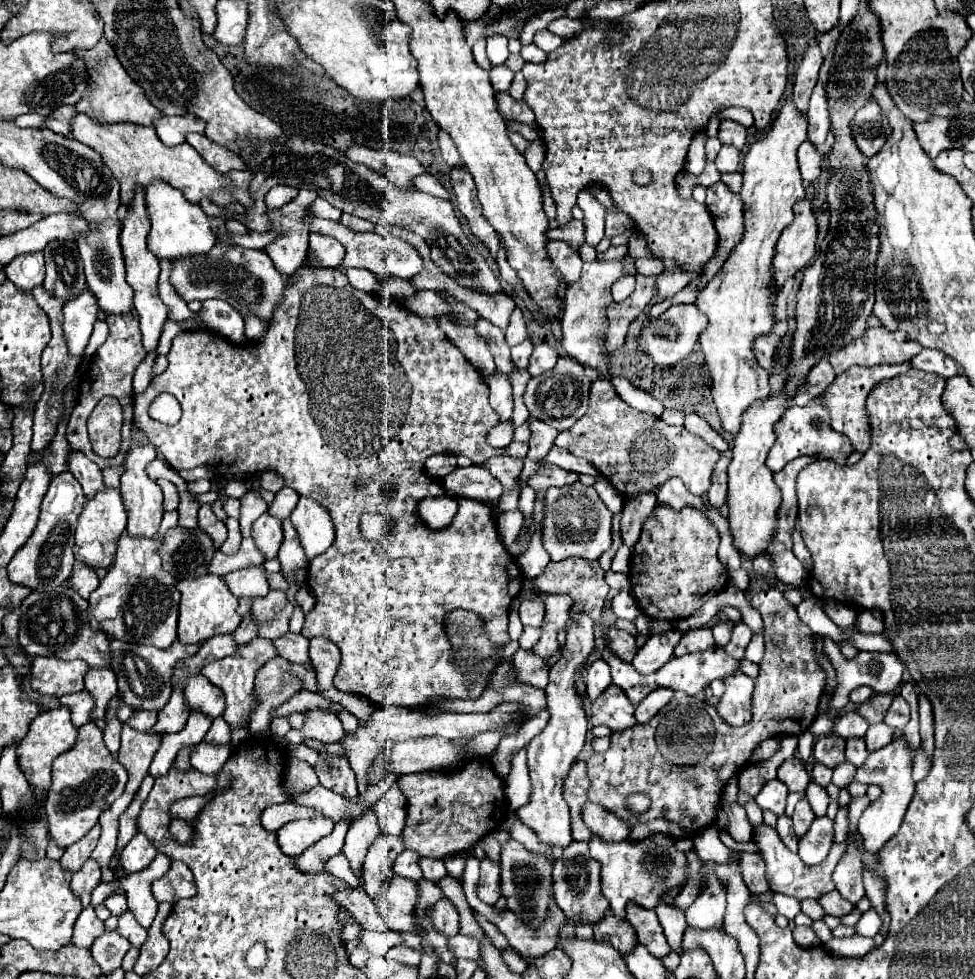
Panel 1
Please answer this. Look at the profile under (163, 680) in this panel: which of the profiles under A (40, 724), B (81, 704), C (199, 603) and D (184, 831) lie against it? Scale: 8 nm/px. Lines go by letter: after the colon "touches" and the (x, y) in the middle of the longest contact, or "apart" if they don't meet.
A: apart
B: apart
C: touches (187, 643)
D: apart

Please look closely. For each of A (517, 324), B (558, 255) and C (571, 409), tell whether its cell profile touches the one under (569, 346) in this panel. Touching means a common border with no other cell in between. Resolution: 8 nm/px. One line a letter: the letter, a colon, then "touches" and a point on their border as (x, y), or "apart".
A: apart
B: touches (578, 278)
C: touches (574, 359)

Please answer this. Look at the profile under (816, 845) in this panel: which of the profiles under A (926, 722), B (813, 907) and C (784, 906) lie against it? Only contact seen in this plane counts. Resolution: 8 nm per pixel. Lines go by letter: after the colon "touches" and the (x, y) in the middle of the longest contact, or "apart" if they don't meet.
A: apart
B: apart
C: apart

